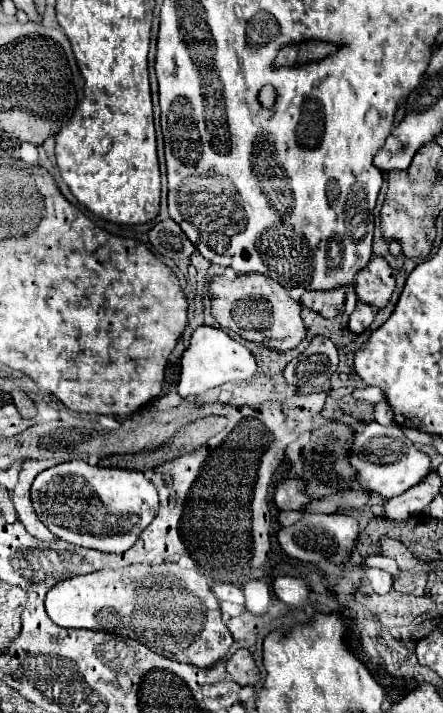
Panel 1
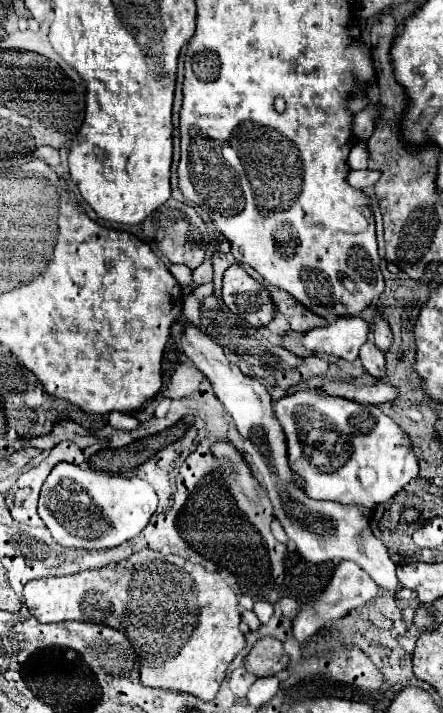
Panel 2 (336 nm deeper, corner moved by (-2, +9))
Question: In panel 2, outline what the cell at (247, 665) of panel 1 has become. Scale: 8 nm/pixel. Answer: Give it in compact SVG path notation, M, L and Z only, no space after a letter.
M262 638L246 656L244 668L256 676L274 676L288 666L288 654L276 638Z

